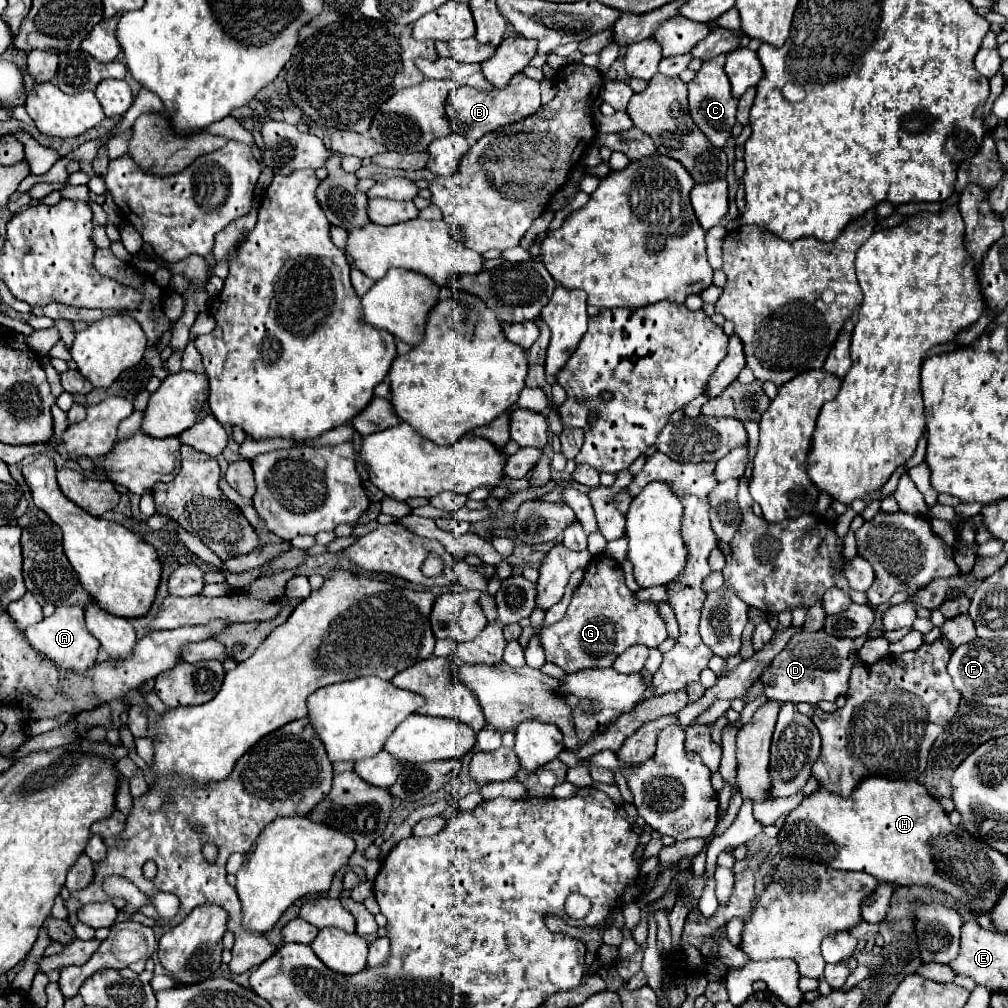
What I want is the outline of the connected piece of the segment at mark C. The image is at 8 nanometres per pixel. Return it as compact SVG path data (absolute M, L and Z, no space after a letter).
M726 55L708 59L698 71L698 75L688 83L690 115L694 123L700 127L700 131L708 137L708 141L720 149L726 145L732 133L732 127L736 123L736 105L738 105L738 99L734 99L730 93L730 81L724 73L724 61L726 61Z

